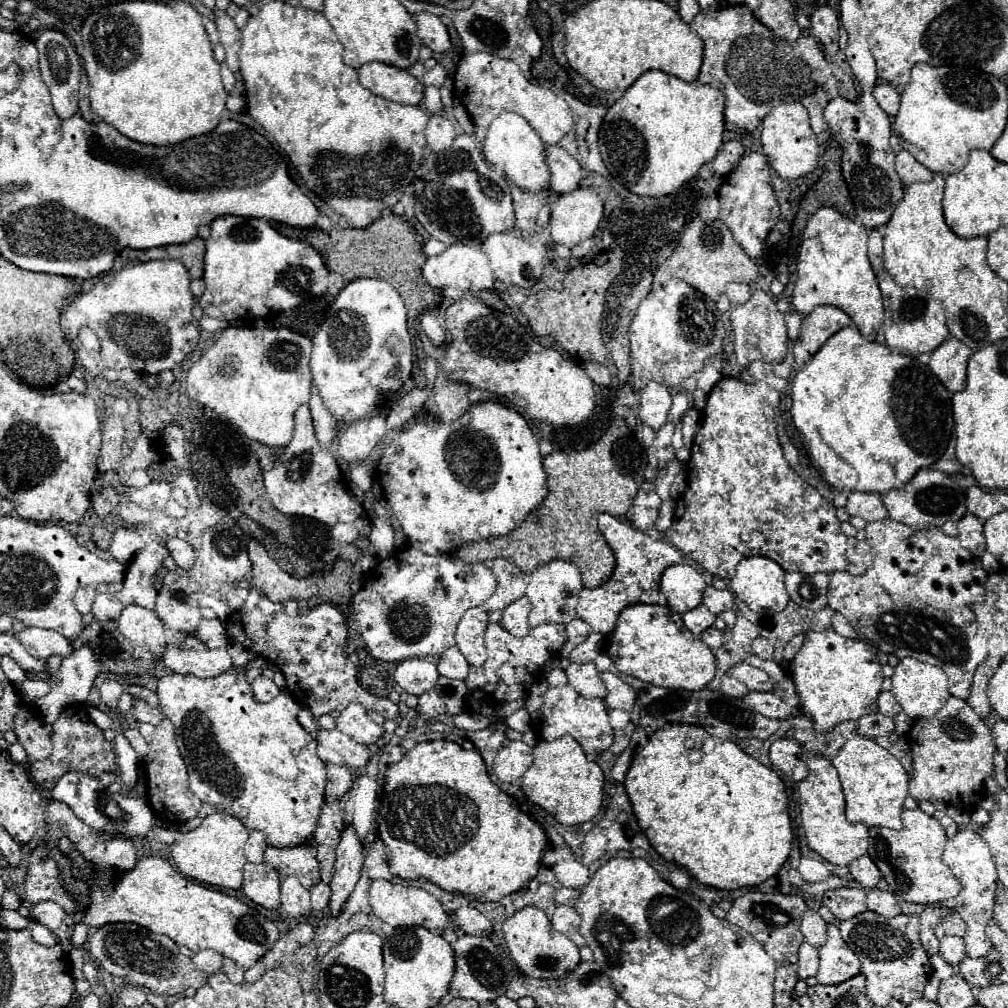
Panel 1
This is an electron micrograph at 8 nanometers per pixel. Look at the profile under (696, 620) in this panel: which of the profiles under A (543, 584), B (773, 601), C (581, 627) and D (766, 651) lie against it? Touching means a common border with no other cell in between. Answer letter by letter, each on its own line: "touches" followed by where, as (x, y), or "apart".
A: apart
B: apart
C: apart
D: apart

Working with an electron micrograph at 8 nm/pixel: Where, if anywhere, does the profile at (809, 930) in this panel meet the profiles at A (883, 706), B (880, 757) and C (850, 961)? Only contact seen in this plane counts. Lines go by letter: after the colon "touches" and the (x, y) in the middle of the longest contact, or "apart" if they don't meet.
A: apart
B: apart
C: touches (827, 936)

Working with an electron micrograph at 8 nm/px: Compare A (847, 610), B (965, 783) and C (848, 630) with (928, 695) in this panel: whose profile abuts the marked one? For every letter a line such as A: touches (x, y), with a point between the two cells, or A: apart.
A: touches (932, 664)
B: touches (935, 712)
C: apart

